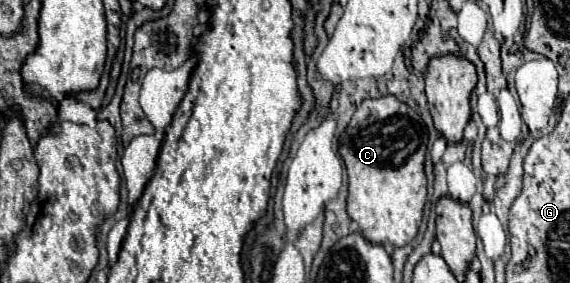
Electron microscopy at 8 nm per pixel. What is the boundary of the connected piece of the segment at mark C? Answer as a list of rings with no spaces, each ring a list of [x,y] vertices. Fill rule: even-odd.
[[[395,95],[365,99],[341,135],[339,153],[349,175],[347,213],[359,223],[365,239],[371,243],[387,239],[393,247],[407,245],[419,231],[427,201],[427,125],[423,117]]]

